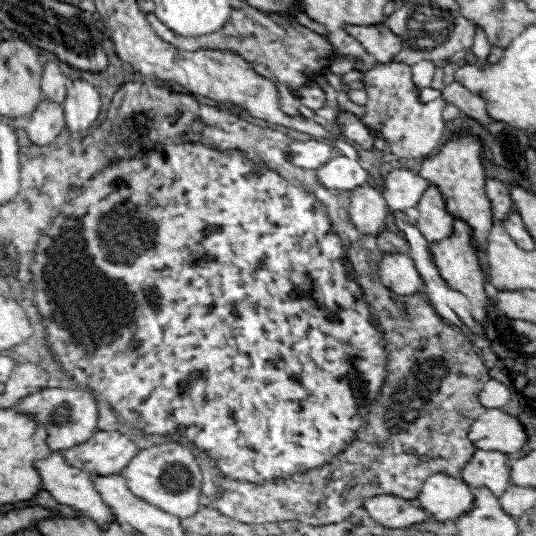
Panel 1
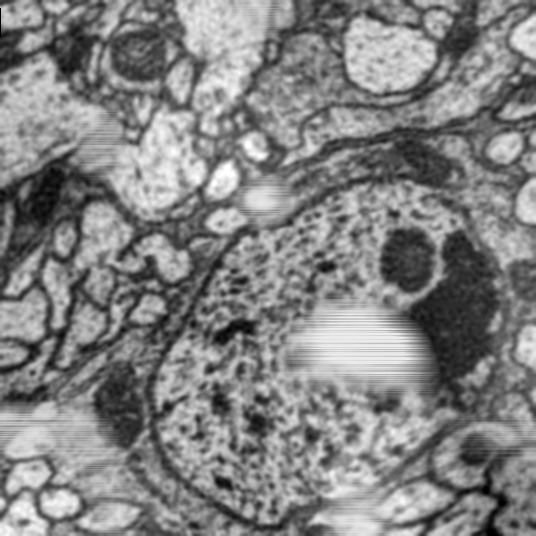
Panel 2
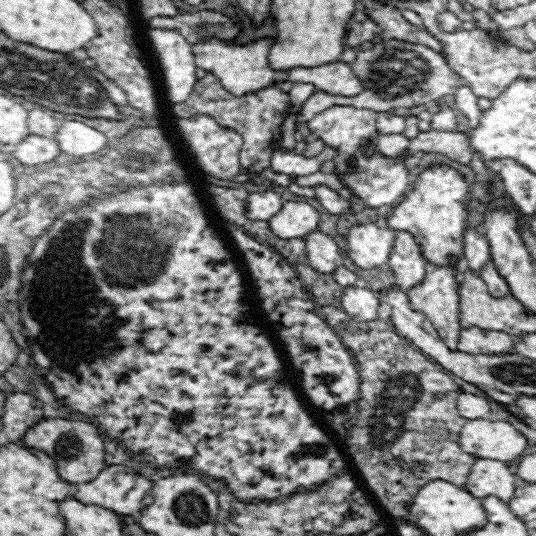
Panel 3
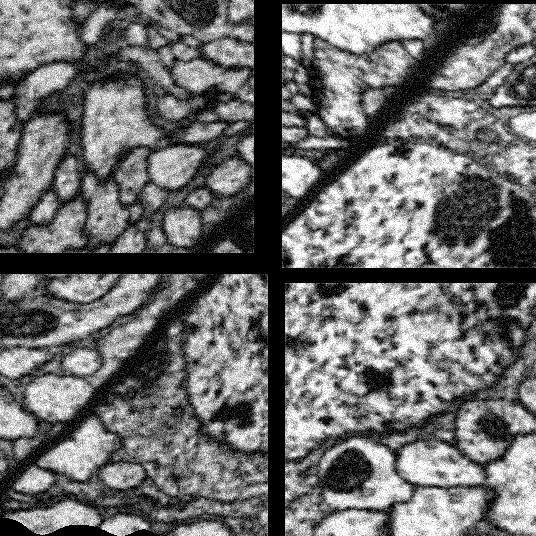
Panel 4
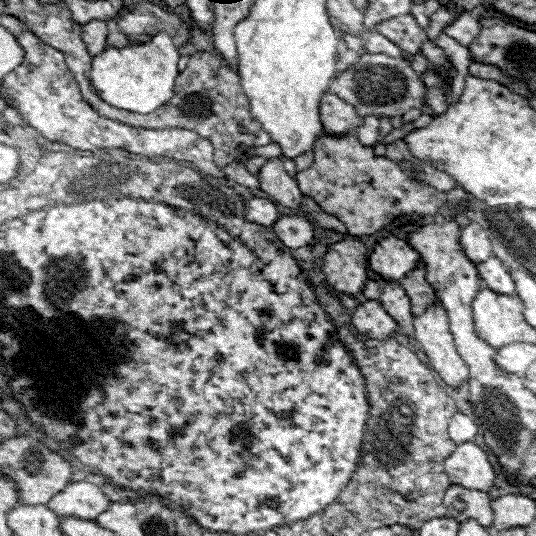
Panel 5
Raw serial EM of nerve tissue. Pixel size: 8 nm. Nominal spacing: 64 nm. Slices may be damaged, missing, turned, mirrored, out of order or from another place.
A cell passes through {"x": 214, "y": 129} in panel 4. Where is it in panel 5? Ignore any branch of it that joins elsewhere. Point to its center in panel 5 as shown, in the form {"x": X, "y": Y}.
{"x": 275, "y": 181}

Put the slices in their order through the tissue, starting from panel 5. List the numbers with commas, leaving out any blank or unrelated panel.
5, 2, 1, 3, 4

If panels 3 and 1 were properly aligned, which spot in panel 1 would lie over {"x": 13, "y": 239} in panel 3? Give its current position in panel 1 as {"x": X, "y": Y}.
{"x": 23, "y": 236}

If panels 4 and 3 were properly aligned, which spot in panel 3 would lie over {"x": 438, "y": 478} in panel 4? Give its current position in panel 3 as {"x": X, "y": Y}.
{"x": 122, "y": 503}

